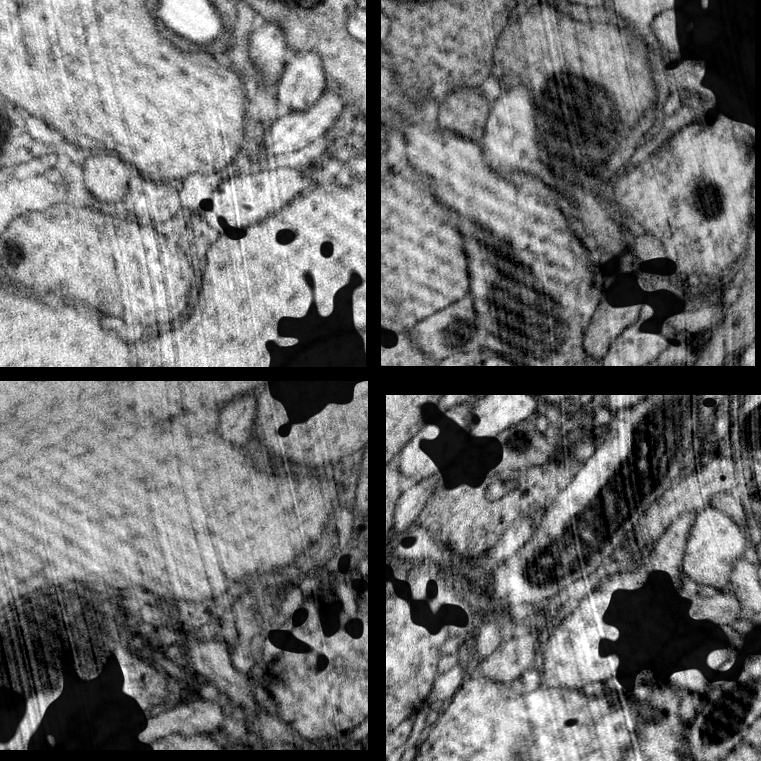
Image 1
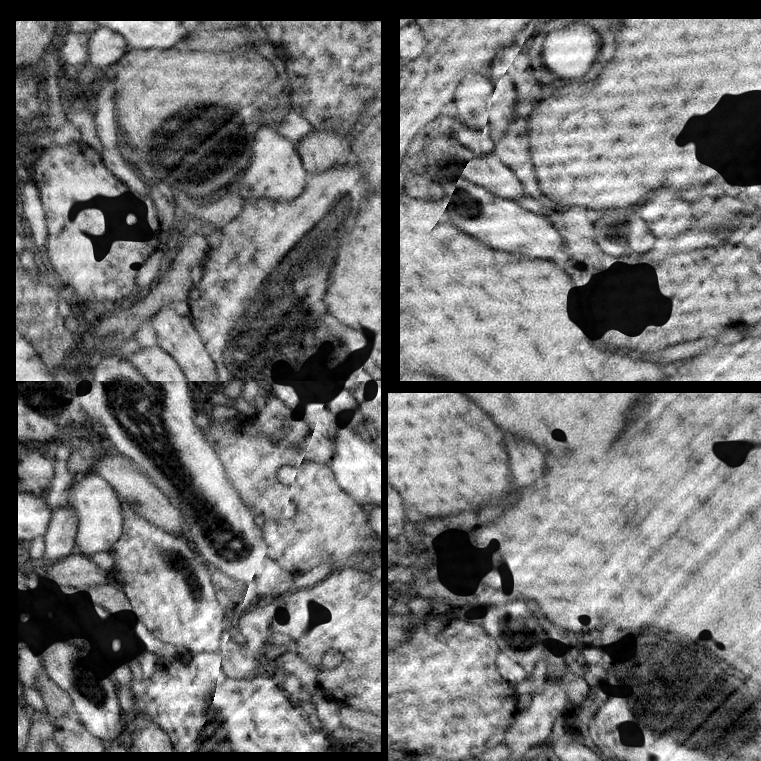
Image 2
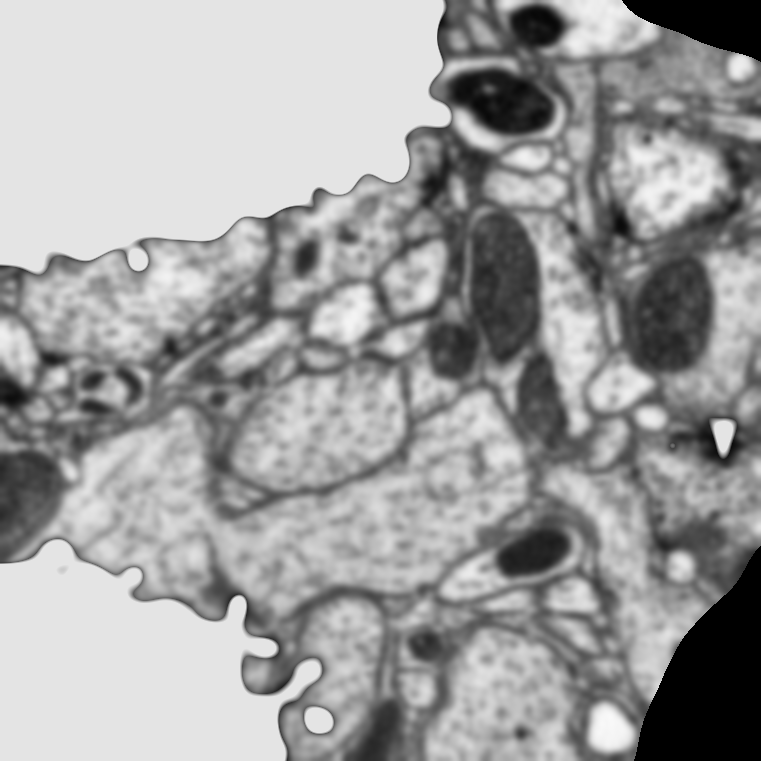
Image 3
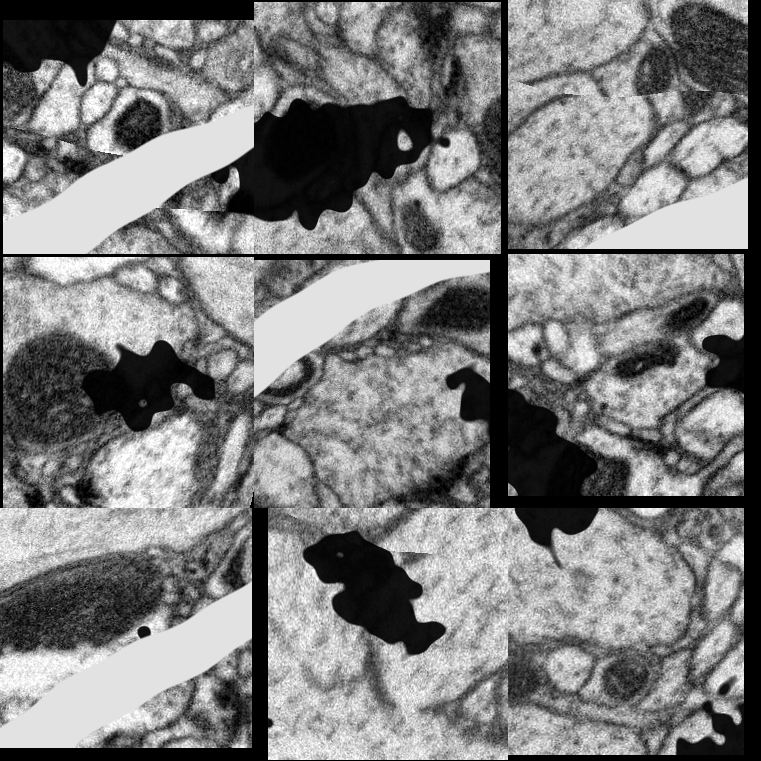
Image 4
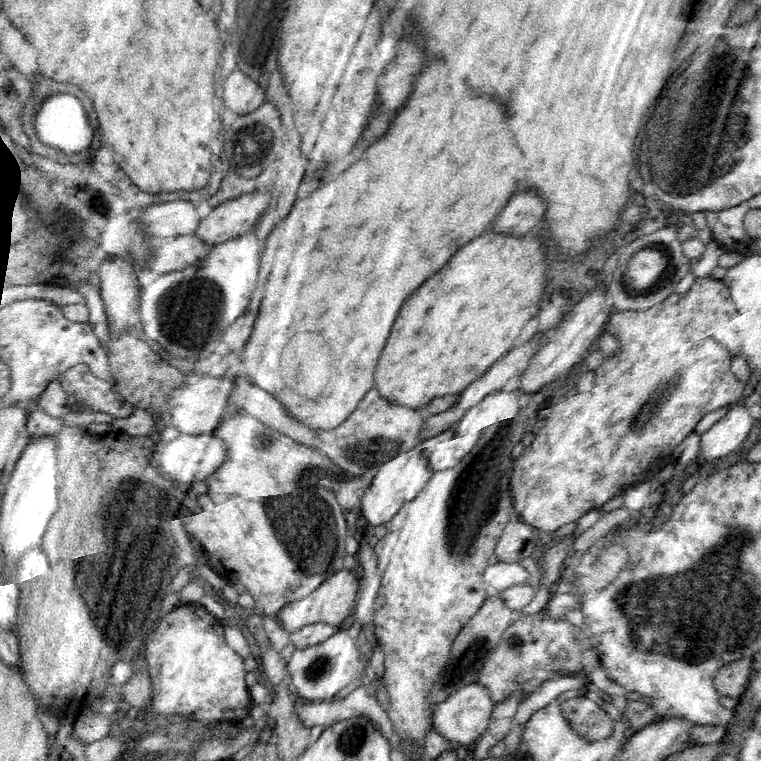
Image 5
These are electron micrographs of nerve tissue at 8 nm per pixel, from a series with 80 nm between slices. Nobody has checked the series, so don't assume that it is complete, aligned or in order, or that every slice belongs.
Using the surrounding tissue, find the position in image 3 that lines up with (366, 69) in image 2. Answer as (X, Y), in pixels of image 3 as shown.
(676, 516)

